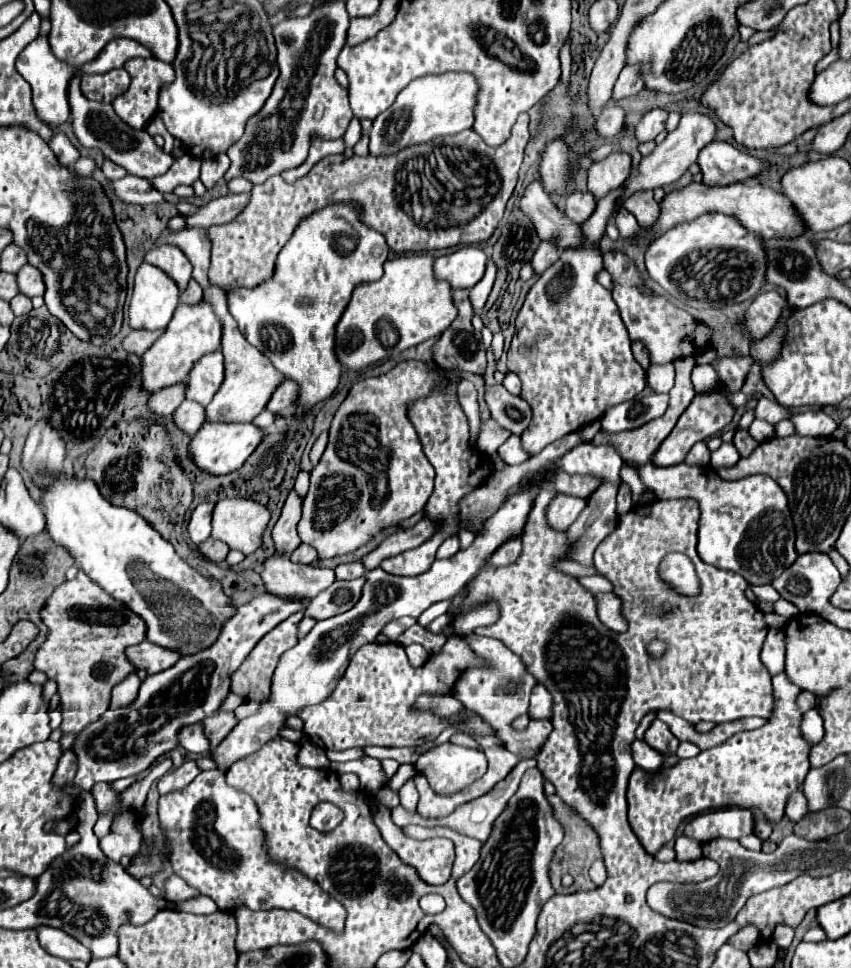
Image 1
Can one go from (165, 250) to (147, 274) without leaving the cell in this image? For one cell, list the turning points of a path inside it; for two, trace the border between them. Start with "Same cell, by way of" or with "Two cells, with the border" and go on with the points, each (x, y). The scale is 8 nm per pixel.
Two cells, with the border (144, 262), (155, 265), (158, 269), (164, 271), (166, 275), (171, 276), (181, 292)

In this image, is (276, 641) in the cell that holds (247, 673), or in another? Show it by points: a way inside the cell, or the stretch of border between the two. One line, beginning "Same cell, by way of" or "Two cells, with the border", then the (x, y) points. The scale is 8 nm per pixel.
Same cell, by way of (258, 655)

